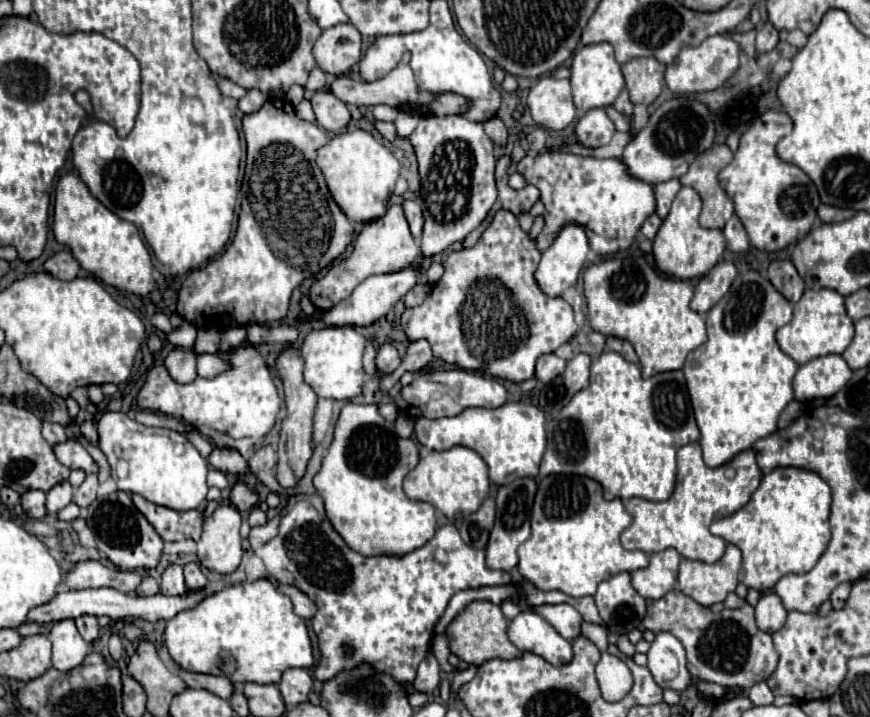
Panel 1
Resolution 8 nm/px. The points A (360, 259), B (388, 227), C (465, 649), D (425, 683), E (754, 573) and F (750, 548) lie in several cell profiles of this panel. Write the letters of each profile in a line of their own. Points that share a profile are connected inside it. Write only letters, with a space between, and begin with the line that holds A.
A B
C
D
E F

